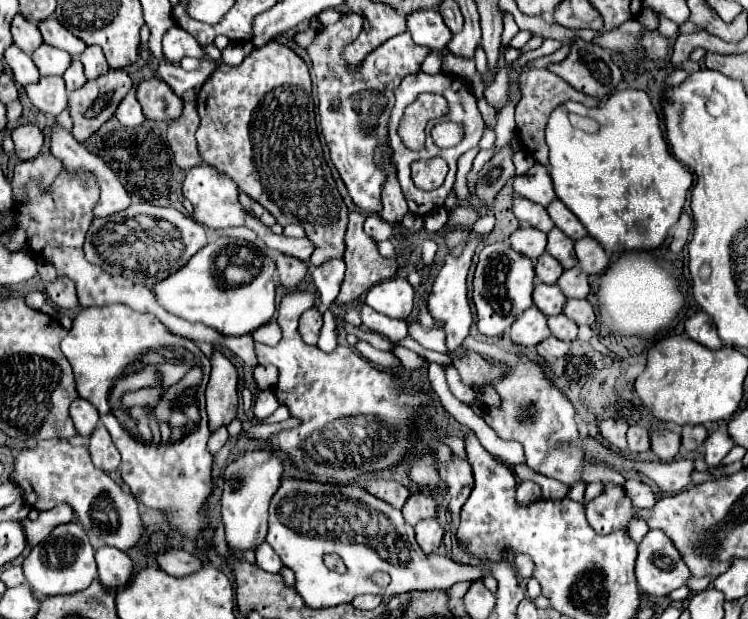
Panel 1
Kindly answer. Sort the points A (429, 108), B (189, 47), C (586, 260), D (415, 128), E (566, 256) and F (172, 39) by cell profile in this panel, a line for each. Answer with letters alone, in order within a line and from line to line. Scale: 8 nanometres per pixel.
A D
B F
C
E

